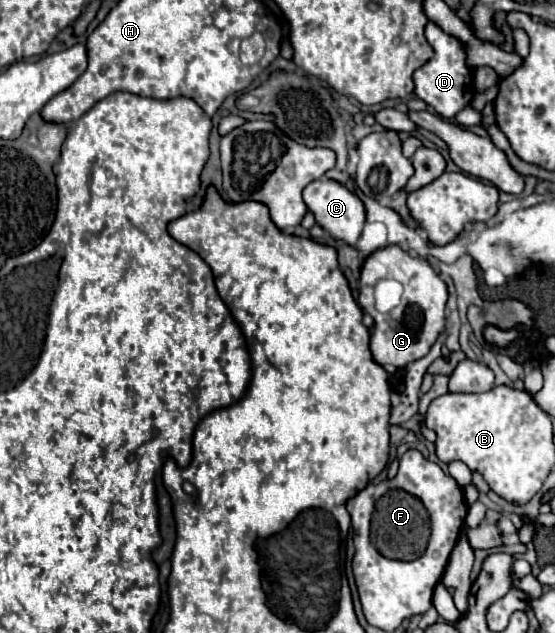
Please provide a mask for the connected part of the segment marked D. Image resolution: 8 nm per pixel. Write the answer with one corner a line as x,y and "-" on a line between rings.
434,23
426,25
426,39
434,49
434,57
426,65
416,69
416,73
412,75
414,77
414,93
422,101
426,101
430,107
434,107
438,115
450,119
456,113
460,113
464,107
470,105
470,85
472,85
470,75
472,73
464,65
462,45
454,37
446,35
438,25
434,25

